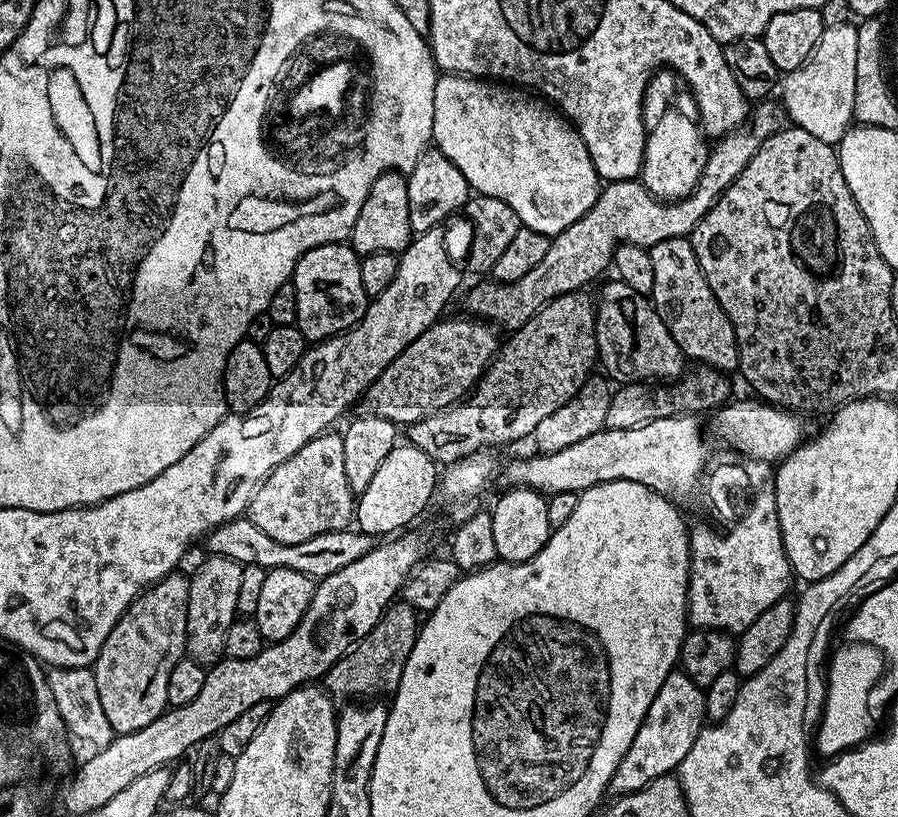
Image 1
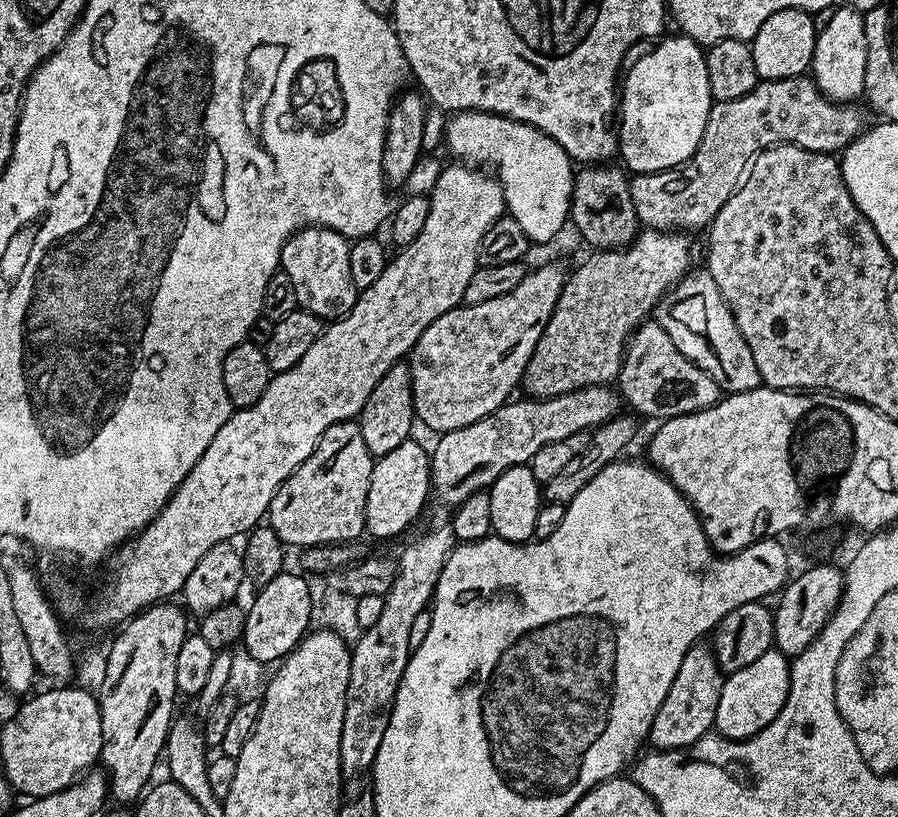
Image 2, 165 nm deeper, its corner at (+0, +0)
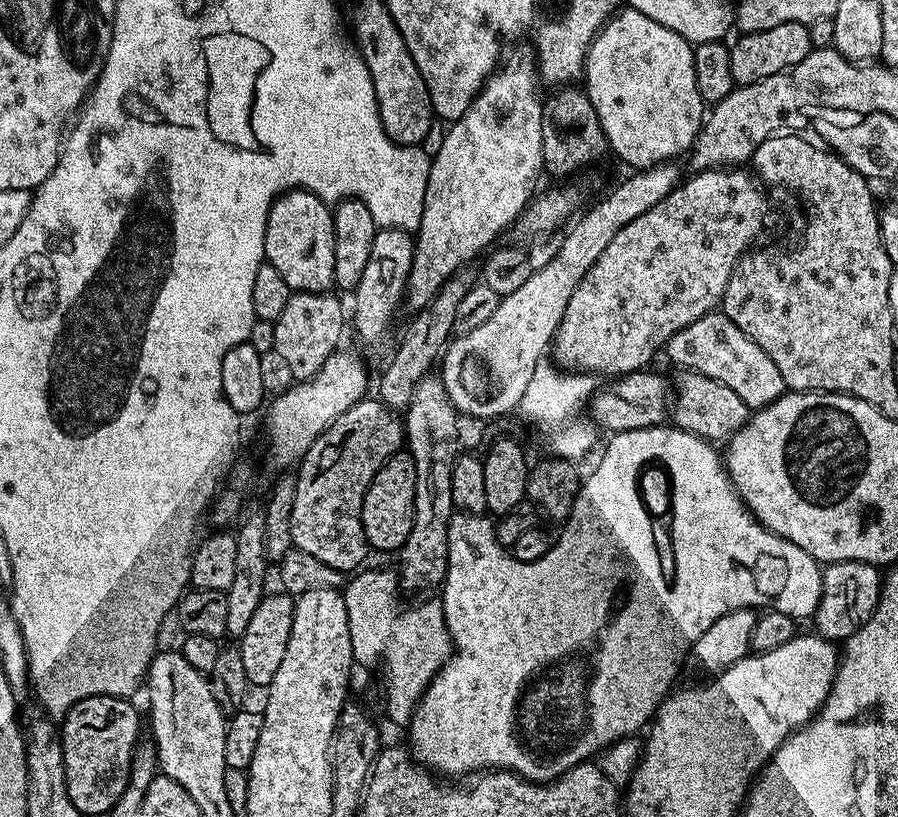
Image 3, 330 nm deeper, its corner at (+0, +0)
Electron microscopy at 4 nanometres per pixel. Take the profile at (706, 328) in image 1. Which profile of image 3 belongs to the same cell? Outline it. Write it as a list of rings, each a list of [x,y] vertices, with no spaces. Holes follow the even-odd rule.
[[[723,311],[707,312],[698,322],[678,330],[668,340],[666,353],[677,364],[677,369],[690,372],[701,372],[706,378],[714,378],[722,382],[722,386],[730,386],[738,398],[749,410],[765,408],[778,397],[784,395],[786,385],[782,374],[778,374],[778,366],[766,358],[766,350],[758,346]]]

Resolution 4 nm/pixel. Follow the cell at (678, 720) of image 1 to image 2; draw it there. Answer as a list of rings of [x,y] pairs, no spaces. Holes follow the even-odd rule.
[[[711,643],[692,644],[690,650],[686,650],[686,658],[682,658],[682,666],[678,666],[678,674],[674,674],[670,694],[666,694],[662,706],[658,706],[658,714],[654,714],[654,722],[648,731],[651,747],[656,750],[689,748],[698,742],[698,738],[711,733],[725,679],[725,673],[721,672],[712,652]]]

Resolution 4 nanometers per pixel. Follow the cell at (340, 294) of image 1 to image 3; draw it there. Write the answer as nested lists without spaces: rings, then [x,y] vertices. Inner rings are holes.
[[[294,188],[278,196],[270,206],[266,218],[266,238],[264,239],[264,259],[286,278],[286,282],[297,292],[326,292],[334,285],[334,222],[332,208],[313,192]]]

